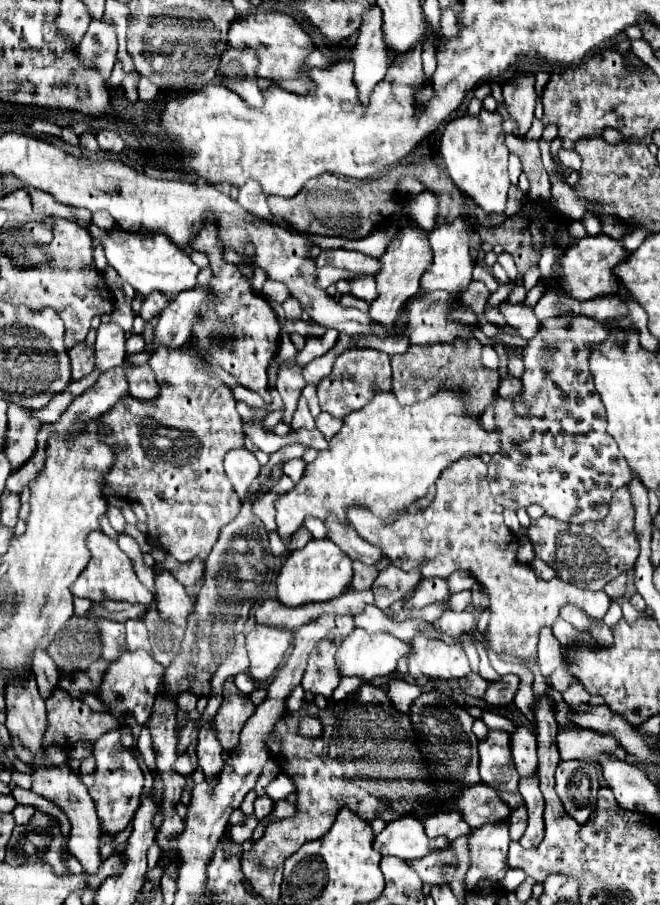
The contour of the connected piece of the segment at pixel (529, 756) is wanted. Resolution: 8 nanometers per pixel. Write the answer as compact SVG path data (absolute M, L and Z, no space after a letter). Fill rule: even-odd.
M516 726L510 732L510 748L514 752L514 764L520 776L534 776L538 758L536 758L536 736L526 726Z

